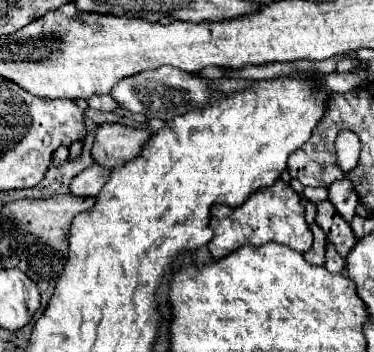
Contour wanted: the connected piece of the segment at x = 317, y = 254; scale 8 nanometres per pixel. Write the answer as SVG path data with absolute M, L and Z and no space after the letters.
M315 222L311 224L311 230L313 230L315 240L313 240L311 250L309 250L309 252L305 252L305 254L303 254L303 258L305 258L309 264L319 264L319 266L323 266L323 264L325 264L325 246L327 246L327 234L325 234L325 232L323 232L323 228L321 228L321 226L317 226Z

